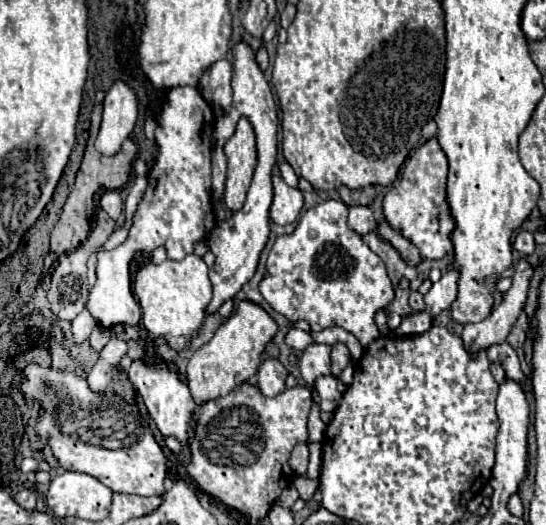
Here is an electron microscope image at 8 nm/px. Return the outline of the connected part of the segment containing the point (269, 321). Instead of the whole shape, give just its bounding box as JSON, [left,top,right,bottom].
[187,300,277,404]

